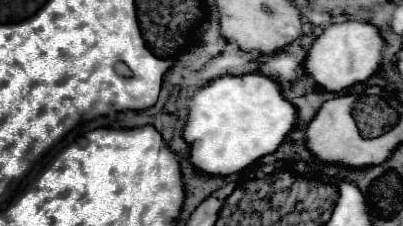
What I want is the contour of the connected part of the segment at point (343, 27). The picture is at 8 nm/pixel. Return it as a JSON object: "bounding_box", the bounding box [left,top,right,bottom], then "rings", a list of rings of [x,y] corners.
{"bounding_box":[304,21,384,93],"rings":[[[346,21],[346,23],[330,25],[312,43],[310,53],[306,55],[306,61],[304,61],[304,69],[306,69],[306,75],[324,91],[340,93],[356,83],[366,81],[378,69],[382,49],[384,49],[384,39],[380,37],[378,29],[370,23]]]}

